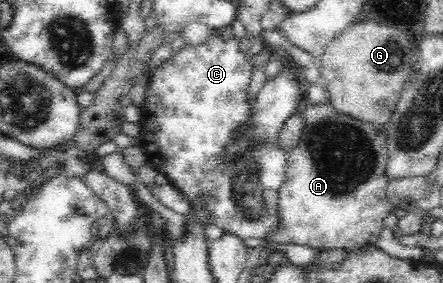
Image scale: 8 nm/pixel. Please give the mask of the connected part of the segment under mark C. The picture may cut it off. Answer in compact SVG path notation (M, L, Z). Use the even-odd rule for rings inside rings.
M219 33L211 34L197 46L185 43L178 52L158 66L148 80L142 105L140 147L147 163L164 174L181 196L191 205L200 204L208 212L208 220L241 239L267 238L281 226L276 208L278 192L285 180L288 153L277 143L277 137L249 149L237 162L225 161L225 144L229 138L237 138L237 132L245 130L251 122L250 83L253 65L240 49L236 37L226 39Z

